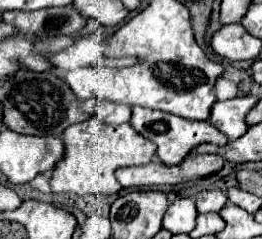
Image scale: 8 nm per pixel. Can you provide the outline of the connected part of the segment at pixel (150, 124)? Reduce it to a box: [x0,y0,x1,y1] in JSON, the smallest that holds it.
[131,107,227,165]

